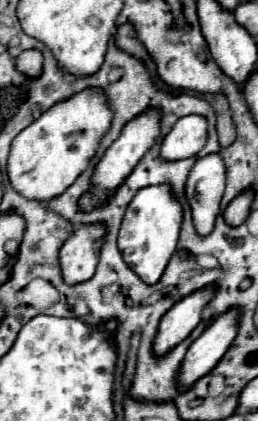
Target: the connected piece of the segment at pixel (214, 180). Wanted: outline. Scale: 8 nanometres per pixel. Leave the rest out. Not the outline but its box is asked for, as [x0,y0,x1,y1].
[187,153,225,235]

